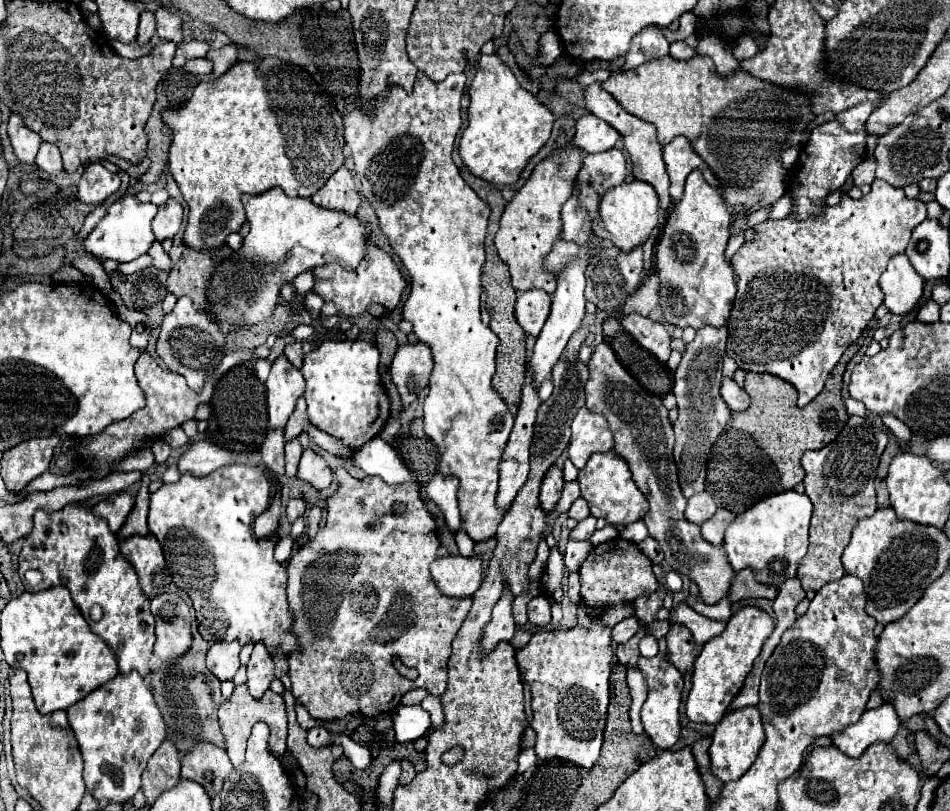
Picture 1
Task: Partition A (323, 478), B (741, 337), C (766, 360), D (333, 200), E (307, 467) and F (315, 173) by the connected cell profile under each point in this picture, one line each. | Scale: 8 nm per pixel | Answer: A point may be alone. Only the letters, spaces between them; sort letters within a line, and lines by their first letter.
A E
B C
D
F

